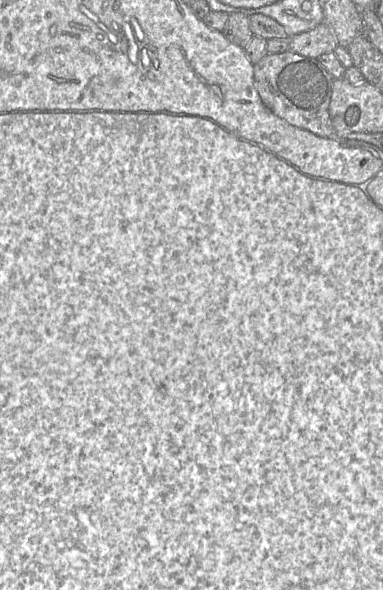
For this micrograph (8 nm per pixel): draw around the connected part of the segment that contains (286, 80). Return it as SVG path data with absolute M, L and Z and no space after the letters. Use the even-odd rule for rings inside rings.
M290 50L267 53L254 64L254 85L263 104L289 124L308 130L320 137L333 137L329 104L334 78L317 58L309 58Z

